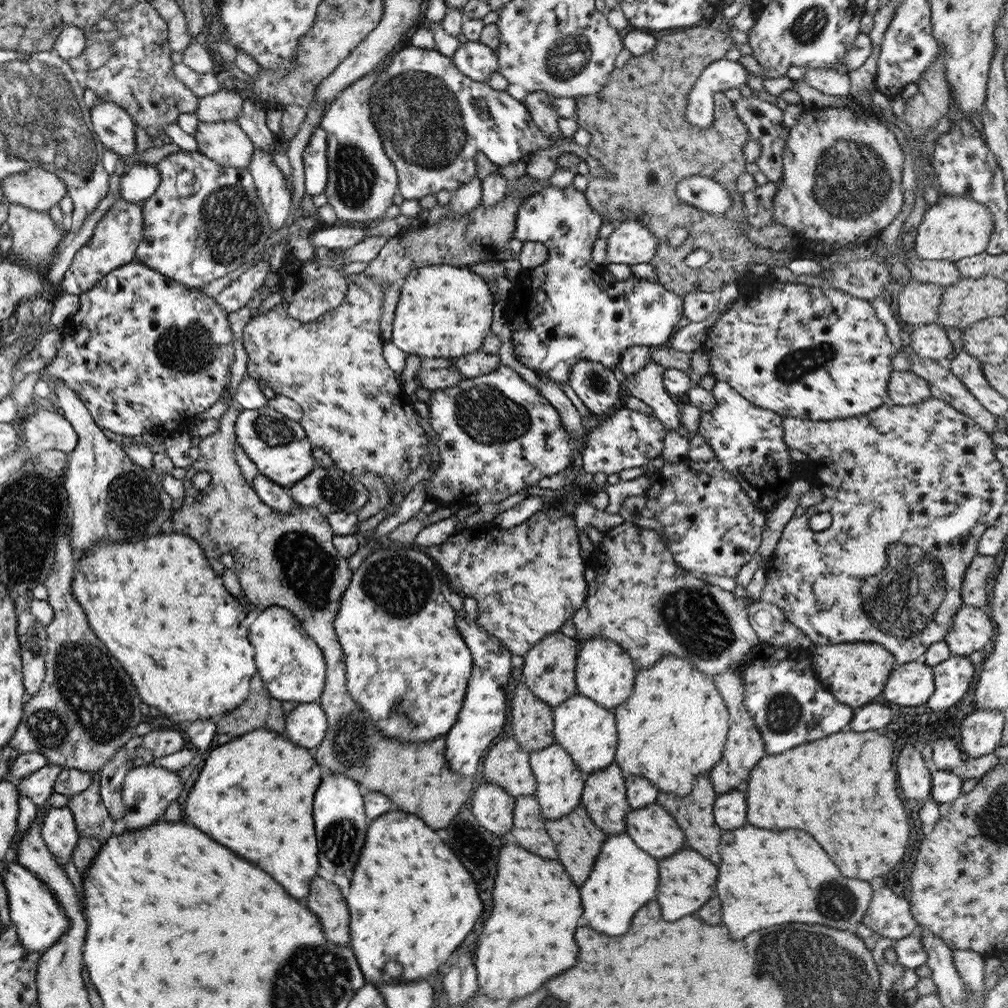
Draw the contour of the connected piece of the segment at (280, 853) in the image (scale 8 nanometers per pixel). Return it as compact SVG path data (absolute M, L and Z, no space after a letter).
M263 728L231 738L226 744L214 745L196 769L194 783L190 786L182 810L182 821L193 824L203 834L223 844L237 856L259 866L275 882L283 886L293 898L303 898L309 890L311 878L317 874L317 842L313 836L311 796L319 786L319 766L305 748L299 748L285 737Z

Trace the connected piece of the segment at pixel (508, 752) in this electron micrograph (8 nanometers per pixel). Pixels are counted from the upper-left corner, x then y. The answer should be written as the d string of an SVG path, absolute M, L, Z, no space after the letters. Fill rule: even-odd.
M513 737L500 739L486 753L481 762L481 774L485 781L505 789L513 798L533 794L535 781L528 753L519 747Z

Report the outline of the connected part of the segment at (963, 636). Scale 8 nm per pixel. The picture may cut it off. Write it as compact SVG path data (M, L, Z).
M963 604L955 611L952 625L943 636L951 655L967 657L974 650L988 648L994 632L988 616L980 607Z

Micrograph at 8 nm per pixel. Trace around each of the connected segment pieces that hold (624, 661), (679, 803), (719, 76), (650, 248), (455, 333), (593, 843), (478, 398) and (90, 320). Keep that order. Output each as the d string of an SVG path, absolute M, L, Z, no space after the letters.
M591 637L577 647L574 666L576 692L594 700L599 706L613 710L630 695L637 667L631 657L612 640Z
M695 776L695 780L691 790L683 796L677 796L673 793L661 791L656 795L657 804L659 804L674 821L679 825L679 828L684 832L685 846L692 848L707 858L713 864L719 864L719 856L717 856L717 842L719 842L720 829L714 821L712 808L716 797L716 792L712 789L712 785L707 776Z
M719 58L708 64L697 78L686 100L688 123L704 129L712 120L711 95L728 88L741 88L747 83L747 71L736 61Z
M639 220L616 222L606 238L606 257L611 264L649 263L658 248L658 238Z
M434 265L411 270L398 296L390 341L405 354L415 354L420 358L454 359L479 350L481 342L490 334L491 309L495 304L493 295L484 280L465 267Z
M581 804L575 806L575 809L571 810L570 814L556 819L545 820L544 827L554 844L557 853L556 860L563 865L568 878L578 888L589 876L589 871L595 857L599 854L600 846L606 835L594 825L594 822L585 813Z
M499 365L494 371L488 372L487 374L482 374L481 376L473 378L463 378L455 386L443 390L431 390L429 391L428 402L424 404L423 407L428 413L424 416L425 420L430 424L435 434L437 434L436 446L439 458L438 467L433 477L431 477L427 485L424 486L424 493L426 494L425 500L431 500L438 506L456 510L467 505L478 507L480 504L485 503L496 504L504 498L507 498L507 496L521 491L524 487L536 485L541 478L563 472L563 470L567 470L571 466L573 467L574 464L578 462L577 457L580 452L579 448L582 448L583 445L581 444L581 440L576 440L568 436L562 422L559 422L559 415L558 412L555 411L555 408L551 406L543 396L540 396L540 393L531 387L525 380L521 379L521 376L509 366Z
M132 261L124 266L119 266L116 270L111 270L103 278L99 278L99 281L92 288L78 295L78 302L79 309L75 311L75 314L68 321L65 344L57 349L51 363L36 373L39 379L51 382L54 382L55 378L61 379L77 395L77 399L83 403L85 409L89 411L93 422L99 428L105 428L105 430L110 430L115 434L123 434L130 437L139 436L143 432L147 432L167 438L180 434L197 415L208 410L217 400L220 400L221 390L225 386L225 374L229 372L235 358L232 343L234 334L229 330L227 313L215 304L214 298L205 296L197 289L187 289L155 270Z

